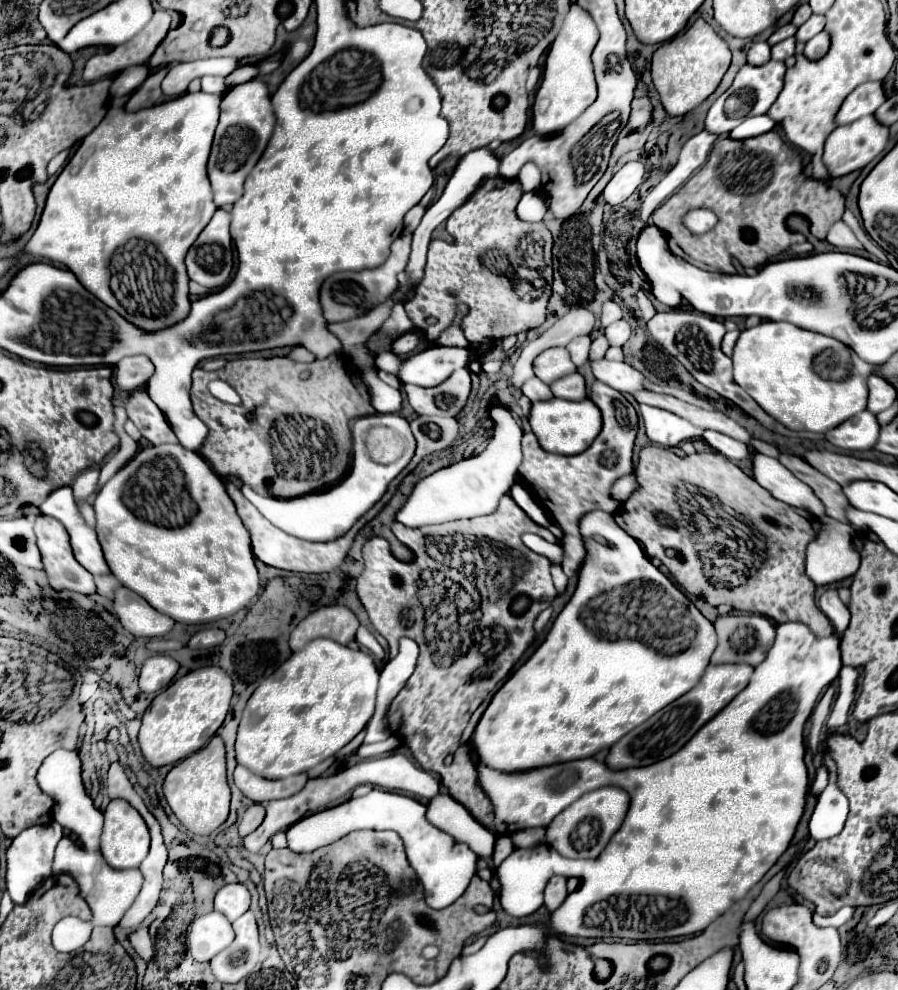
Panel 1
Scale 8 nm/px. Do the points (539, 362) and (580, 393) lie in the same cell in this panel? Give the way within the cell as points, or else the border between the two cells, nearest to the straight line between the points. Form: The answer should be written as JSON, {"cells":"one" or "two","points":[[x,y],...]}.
{"cells":"two","points":[[550,386],[552,383],[554,383],[554,381],[557,381],[558,379],[565,377],[566,375],[571,375],[572,373],[577,372]]}

